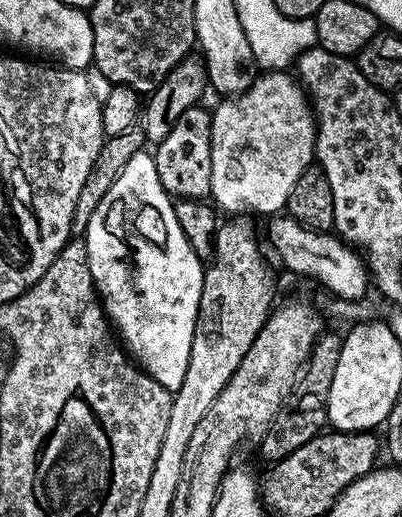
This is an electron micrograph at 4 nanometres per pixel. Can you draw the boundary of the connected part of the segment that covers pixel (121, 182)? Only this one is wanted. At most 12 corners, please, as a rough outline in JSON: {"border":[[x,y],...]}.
{"border":[[136,152],[82,239],[131,359],[174,394],[205,265]]}

